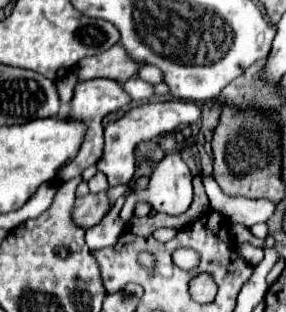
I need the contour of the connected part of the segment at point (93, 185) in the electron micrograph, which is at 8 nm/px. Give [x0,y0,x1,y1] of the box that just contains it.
[88,171,108,193]

